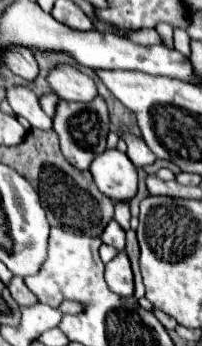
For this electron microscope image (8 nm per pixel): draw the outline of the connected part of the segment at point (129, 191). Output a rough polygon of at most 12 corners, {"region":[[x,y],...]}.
{"region":[[116,149],[96,155],[90,173],[114,203],[138,191],[136,167]]}

